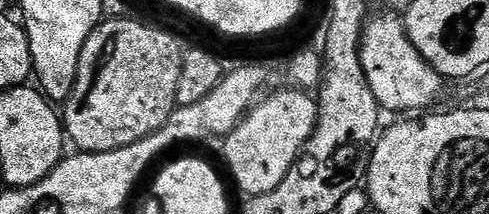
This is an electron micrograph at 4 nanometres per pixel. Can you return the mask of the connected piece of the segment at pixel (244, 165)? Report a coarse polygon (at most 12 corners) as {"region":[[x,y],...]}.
{"region":[[299,88],[257,101],[223,139],[245,195],[278,188],[314,132]]}

